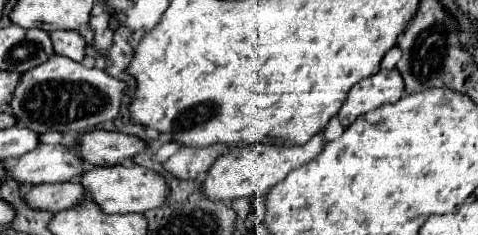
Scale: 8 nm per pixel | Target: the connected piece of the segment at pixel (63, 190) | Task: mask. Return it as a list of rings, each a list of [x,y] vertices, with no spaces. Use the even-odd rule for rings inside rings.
[[[55,183],[55,185],[35,185],[25,193],[25,199],[35,209],[63,211],[85,199],[85,189],[81,183]]]

